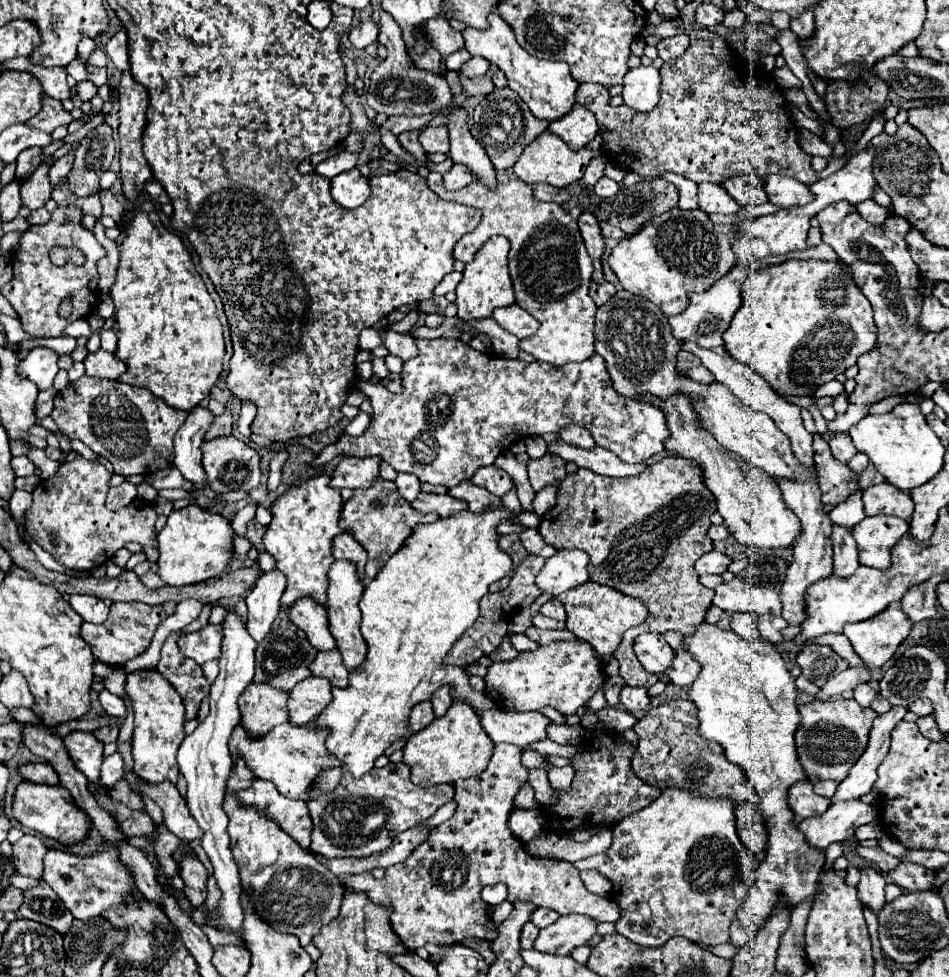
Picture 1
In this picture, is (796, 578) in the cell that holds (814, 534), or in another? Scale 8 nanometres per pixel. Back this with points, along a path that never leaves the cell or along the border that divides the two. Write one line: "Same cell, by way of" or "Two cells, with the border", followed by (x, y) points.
Same cell, by way of (805, 556)

